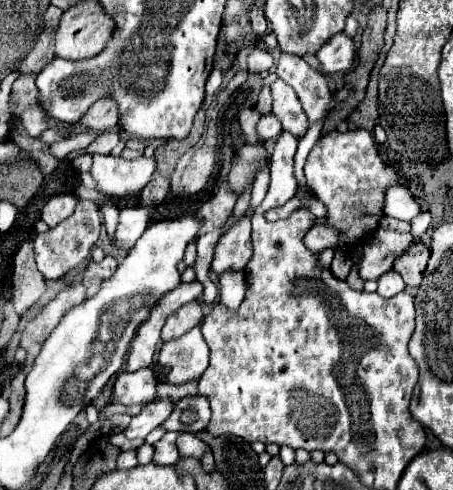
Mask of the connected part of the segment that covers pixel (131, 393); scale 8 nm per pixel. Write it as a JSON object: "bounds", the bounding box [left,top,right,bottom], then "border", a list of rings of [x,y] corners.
{"bounds":[111,368,155,406],"border":[[[143,368],[137,372],[121,372],[113,392],[111,392],[111,404],[123,404],[133,406],[141,402],[151,402],[155,398],[155,370]]]}

